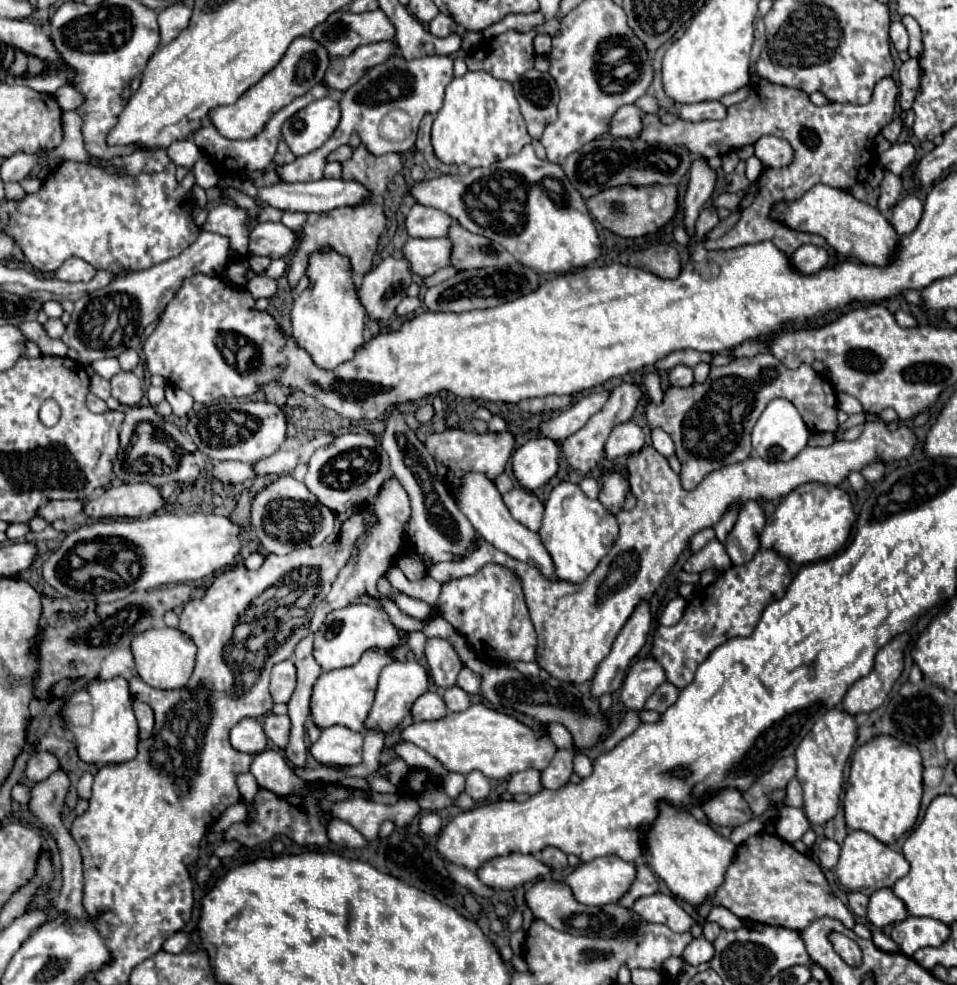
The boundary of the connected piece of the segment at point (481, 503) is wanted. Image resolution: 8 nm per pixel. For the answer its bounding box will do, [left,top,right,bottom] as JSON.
[455,473,559,583]

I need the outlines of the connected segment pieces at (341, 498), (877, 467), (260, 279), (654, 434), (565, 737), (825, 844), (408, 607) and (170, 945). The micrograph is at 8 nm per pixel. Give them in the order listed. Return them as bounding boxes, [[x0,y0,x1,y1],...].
[[303,433,389,513],[861,463,885,481],[247,273,277,299],[651,429,675,457],[547,725,573,749],[819,839,839,869],[393,593,433,619],[163,931,189,953]]

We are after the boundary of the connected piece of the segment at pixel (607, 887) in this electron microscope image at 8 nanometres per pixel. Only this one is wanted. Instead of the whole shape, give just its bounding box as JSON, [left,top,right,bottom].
[567,855,637,905]

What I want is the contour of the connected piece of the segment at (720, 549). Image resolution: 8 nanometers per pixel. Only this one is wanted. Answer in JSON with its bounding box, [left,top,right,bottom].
[683,539,731,573]

